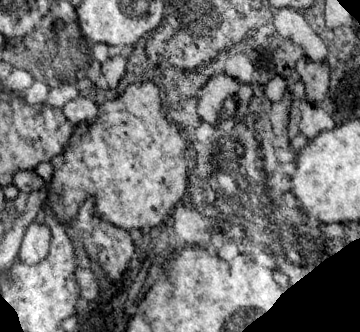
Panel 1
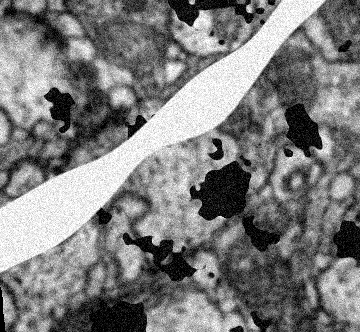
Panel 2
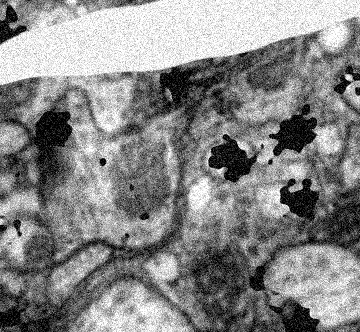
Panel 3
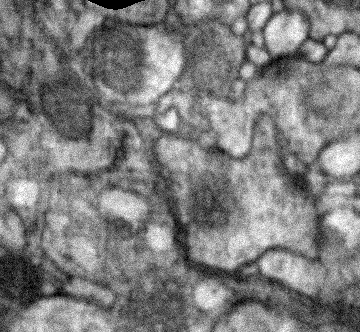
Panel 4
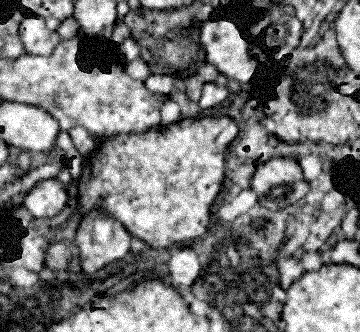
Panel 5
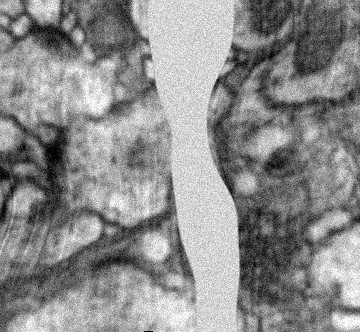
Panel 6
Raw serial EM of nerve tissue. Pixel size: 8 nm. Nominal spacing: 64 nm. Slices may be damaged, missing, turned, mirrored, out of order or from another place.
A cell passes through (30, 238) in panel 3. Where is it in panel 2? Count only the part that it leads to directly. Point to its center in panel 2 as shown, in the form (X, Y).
(26, 177)

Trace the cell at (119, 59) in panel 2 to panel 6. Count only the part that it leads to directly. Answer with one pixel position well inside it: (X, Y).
(104, 15)

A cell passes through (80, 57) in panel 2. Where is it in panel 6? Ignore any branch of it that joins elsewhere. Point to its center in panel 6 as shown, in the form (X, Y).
(87, 54)

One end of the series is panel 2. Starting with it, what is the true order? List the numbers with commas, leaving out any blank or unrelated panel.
2, 1, 5, 6, 4, 3

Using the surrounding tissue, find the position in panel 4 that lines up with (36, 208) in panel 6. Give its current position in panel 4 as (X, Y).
(333, 232)

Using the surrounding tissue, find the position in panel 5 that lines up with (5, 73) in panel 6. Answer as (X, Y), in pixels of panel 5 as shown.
(49, 74)

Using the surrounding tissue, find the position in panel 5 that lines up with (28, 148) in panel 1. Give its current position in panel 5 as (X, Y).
(97, 112)

